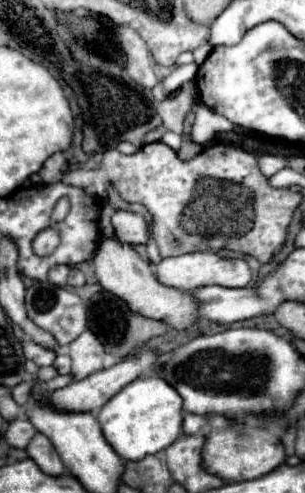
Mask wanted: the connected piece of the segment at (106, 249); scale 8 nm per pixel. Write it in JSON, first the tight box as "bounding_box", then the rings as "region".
{"bounding_box":[93,239,197,329],"region":[[[99,239],[93,265],[95,265],[95,277],[101,283],[101,287],[127,301],[131,311],[151,319],[165,321],[173,329],[185,329],[193,321],[197,321],[197,307],[193,297],[187,291],[161,285],[153,275],[151,265],[147,265],[129,243],[121,243],[117,239]]]}

